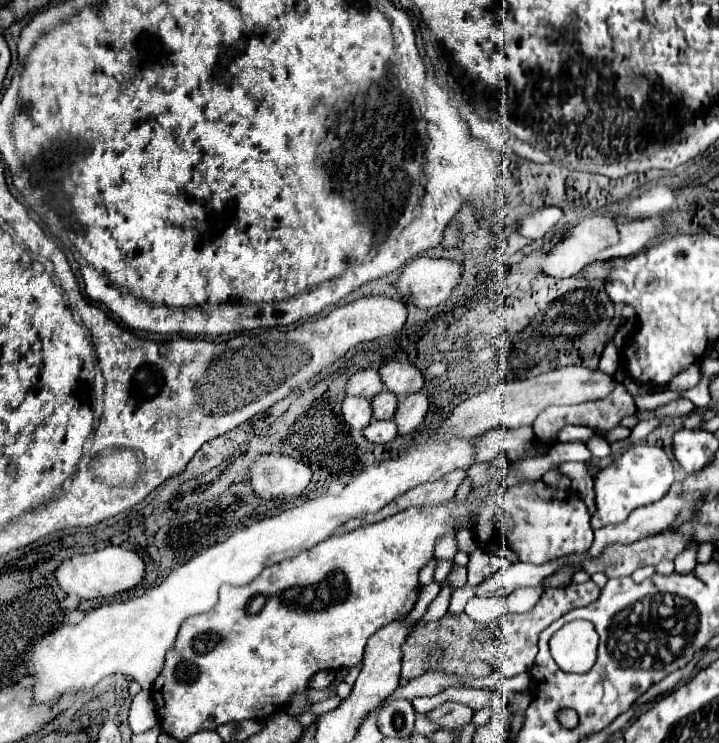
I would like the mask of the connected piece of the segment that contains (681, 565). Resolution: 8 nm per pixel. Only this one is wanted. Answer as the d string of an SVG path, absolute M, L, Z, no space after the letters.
M691 542L689 548L685 548L677 558L675 558L675 572L687 572L689 568L697 564L697 546Z

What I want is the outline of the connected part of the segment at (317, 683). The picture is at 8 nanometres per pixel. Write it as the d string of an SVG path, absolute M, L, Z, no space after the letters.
M323 670L323 672L317 672L311 680L311 688L315 690L325 690L331 682L335 680L335 672L333 670Z

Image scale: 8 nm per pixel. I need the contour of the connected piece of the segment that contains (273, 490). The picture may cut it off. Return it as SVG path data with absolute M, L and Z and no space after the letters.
M261 454L249 466L249 484L253 492L269 500L299 496L309 480L309 466L285 454Z

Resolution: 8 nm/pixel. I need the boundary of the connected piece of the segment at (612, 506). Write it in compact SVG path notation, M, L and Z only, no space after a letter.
M631 444L617 460L613 460L607 468L599 470L595 476L595 504L597 510L591 516L593 530L599 530L609 524L625 522L625 518L643 504L661 500L673 484L673 464L663 448L651 444Z

